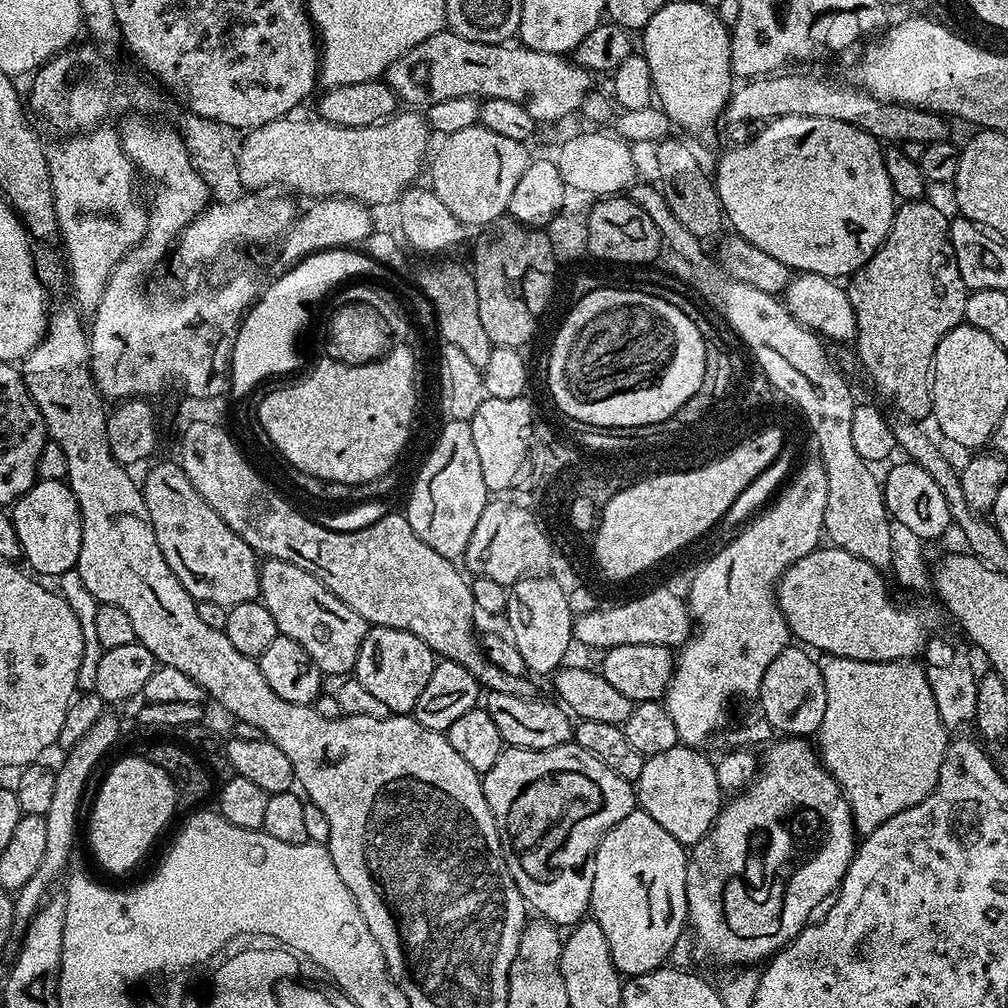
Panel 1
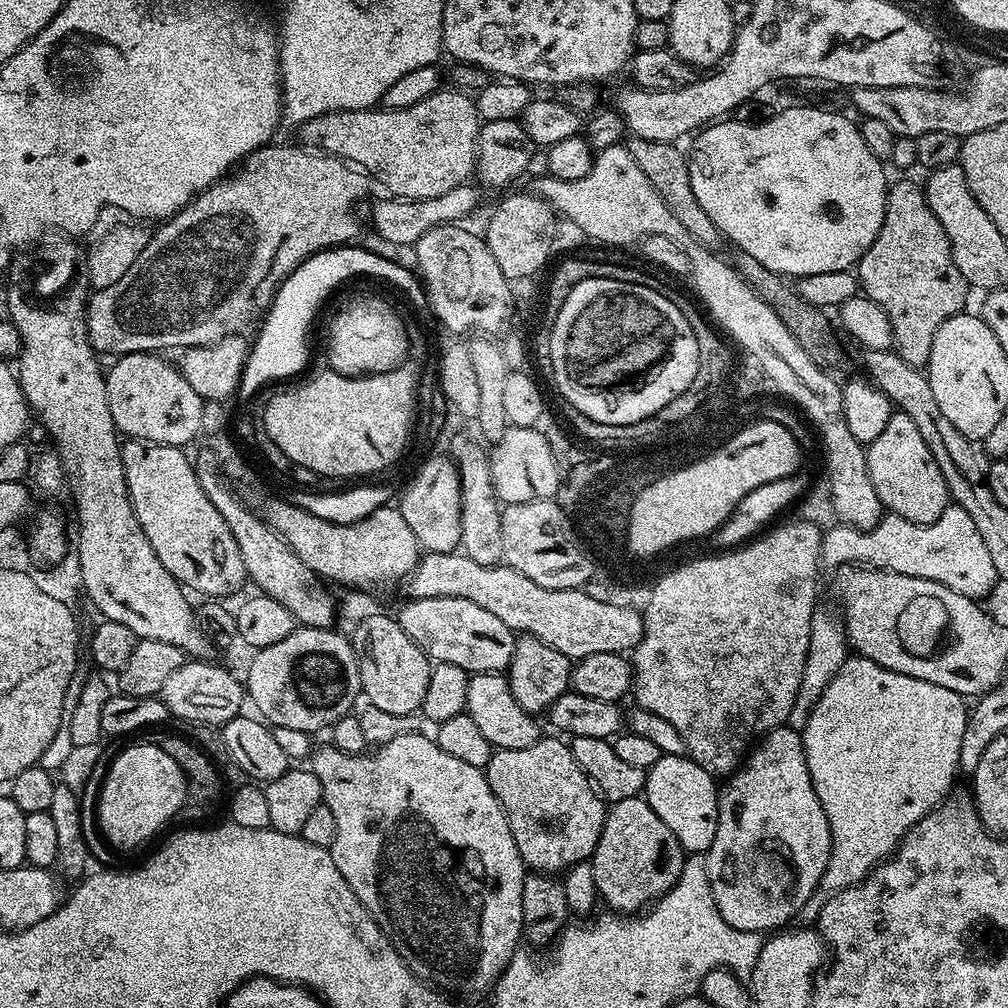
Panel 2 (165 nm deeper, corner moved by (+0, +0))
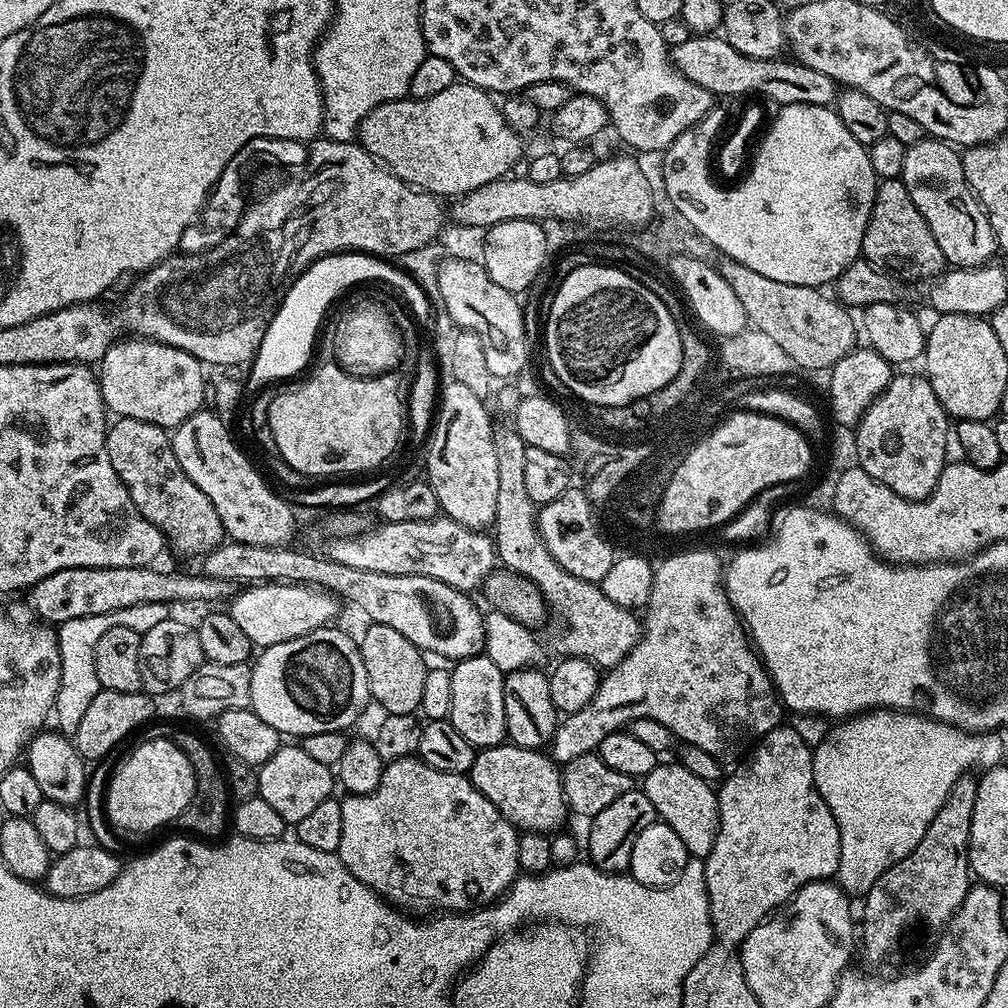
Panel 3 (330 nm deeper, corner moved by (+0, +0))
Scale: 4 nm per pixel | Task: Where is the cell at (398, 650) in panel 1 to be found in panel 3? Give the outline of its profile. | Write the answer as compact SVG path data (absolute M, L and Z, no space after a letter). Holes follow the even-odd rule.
M369 623L367 627L368 629L358 636L358 643L362 654L362 666L366 666L369 697L375 703L377 700L389 716L413 715L422 702L422 686L426 683L429 669L429 665L424 664L425 653L416 648L414 642L410 642L410 638L402 638L402 634L394 630L394 626Z

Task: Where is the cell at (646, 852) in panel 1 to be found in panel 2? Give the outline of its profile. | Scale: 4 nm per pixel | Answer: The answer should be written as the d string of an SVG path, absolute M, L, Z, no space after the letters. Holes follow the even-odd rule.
M635 796L625 800L617 800L607 809L602 834L598 846L592 852L590 863L593 868L596 891L601 901L608 903L609 909L620 914L636 914L647 909L649 905L665 896L678 882L684 869L686 853L680 847L678 838L670 834L670 826L654 814L648 801Z

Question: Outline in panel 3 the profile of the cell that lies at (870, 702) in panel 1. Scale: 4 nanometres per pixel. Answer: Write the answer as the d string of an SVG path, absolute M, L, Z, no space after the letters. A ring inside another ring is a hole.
M894 708L862 712L837 724L837 728L829 727L825 740L813 751L814 786L826 806L830 806L834 822L838 822L840 865L835 879L849 897L863 898L894 862L902 862L922 842L922 834L934 822L934 814L942 810L946 794L950 794L960 776L1005 763L1004 740L1000 734L962 732L952 724L921 716L919 712Z

